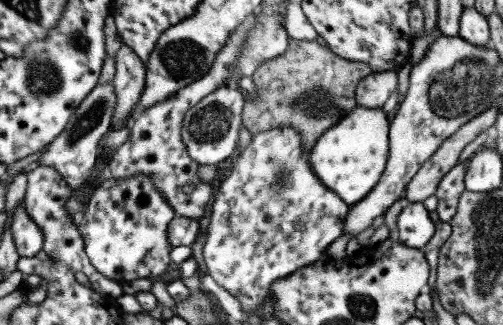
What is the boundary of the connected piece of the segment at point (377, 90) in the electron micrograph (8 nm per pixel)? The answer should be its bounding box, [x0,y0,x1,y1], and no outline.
[355,71,397,108]

